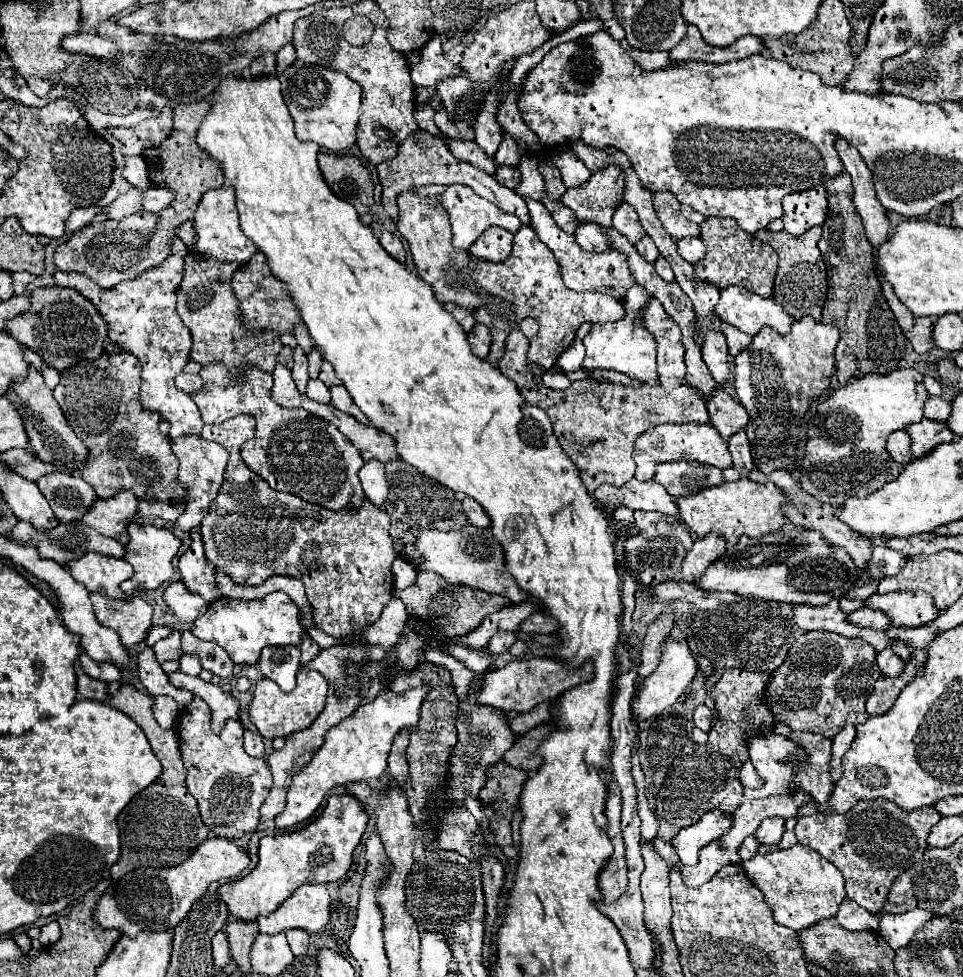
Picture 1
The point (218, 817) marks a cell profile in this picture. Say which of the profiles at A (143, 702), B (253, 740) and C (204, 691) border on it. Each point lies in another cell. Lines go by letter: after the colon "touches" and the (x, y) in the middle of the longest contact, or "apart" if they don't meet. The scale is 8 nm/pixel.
A: touches (186, 783)
B: touches (247, 752)
C: touches (210, 716)

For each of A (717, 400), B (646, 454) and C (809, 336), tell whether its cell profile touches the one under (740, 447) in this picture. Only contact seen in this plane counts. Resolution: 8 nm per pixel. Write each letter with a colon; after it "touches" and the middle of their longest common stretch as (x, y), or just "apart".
A: touches (735, 432)
B: touches (730, 452)
C: touches (749, 448)

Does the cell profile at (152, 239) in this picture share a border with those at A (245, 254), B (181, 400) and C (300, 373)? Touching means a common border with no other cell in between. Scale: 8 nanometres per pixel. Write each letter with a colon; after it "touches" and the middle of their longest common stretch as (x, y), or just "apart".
A: touches (202, 197)
B: touches (115, 284)
C: apart

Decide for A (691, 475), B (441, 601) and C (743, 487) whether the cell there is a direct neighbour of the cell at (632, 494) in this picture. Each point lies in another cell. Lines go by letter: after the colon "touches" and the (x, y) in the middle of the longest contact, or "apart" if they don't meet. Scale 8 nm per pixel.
A: touches (664, 488)
B: apart
C: touches (677, 509)

